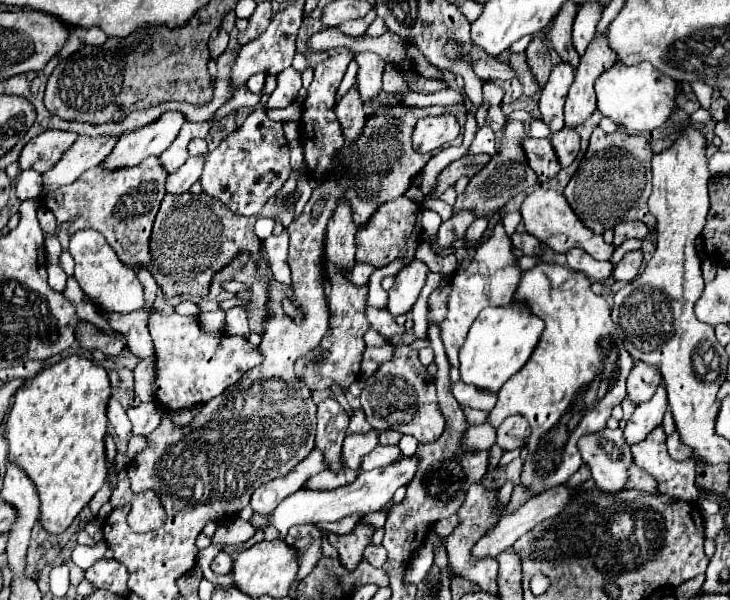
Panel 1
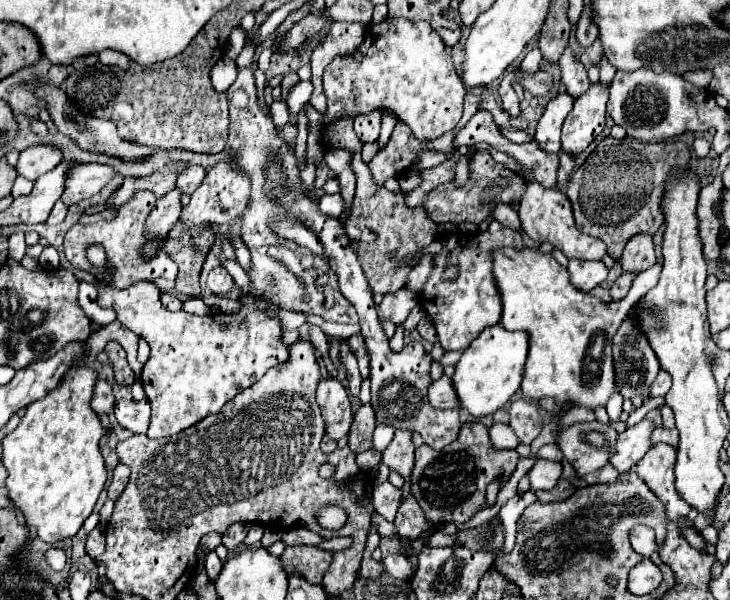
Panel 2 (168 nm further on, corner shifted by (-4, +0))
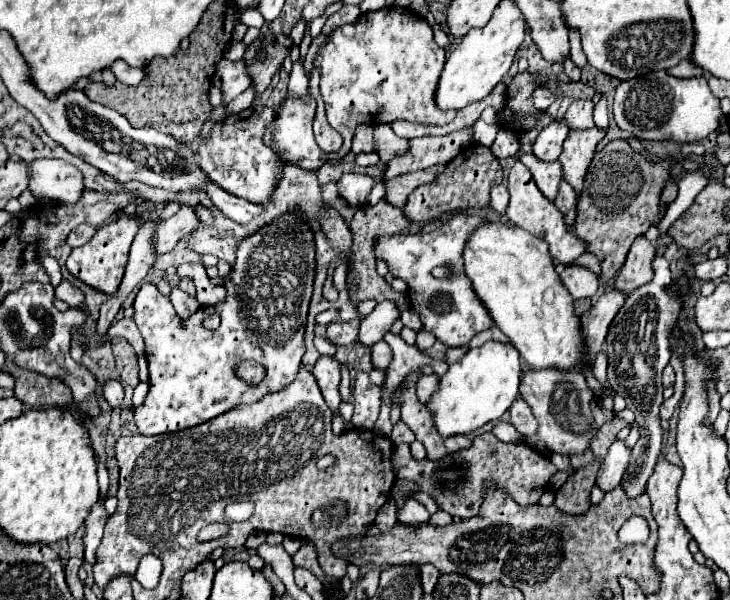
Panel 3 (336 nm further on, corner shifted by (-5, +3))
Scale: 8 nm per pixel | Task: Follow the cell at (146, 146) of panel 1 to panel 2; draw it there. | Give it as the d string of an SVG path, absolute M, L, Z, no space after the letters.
M79 164L73 168L73 174L67 178L61 200L67 206L71 206L79 200L91 198L101 188L105 188L113 176L117 176L117 172L107 164Z

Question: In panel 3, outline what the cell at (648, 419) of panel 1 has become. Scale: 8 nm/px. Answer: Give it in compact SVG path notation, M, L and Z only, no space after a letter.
M614 441L612 447L608 449L608 455L598 471L596 485L606 493L612 491L614 487L620 485L620 479L624 475L624 467L628 463L628 453L630 449L624 445L624 441Z

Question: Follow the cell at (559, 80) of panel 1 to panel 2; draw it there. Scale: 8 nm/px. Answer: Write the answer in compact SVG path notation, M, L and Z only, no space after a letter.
M557 92L549 100L535 132L535 140L539 142L539 146L543 146L543 150L547 152L561 150L561 126L571 108L573 108L573 96L569 92Z

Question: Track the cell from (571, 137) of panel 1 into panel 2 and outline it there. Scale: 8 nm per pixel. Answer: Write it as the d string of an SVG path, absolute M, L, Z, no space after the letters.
M561 150L559 152L559 172L557 172L557 188L561 190L561 192L565 192L565 184L567 184L567 178L569 178L569 174L573 172L573 168L575 168L575 156L573 154L567 154L565 150Z

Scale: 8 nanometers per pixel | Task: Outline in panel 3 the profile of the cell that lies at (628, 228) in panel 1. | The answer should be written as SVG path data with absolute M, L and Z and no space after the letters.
M646 237L636 239L636 243L632 243L630 253L626 257L624 267L618 271L616 277L616 291L620 291L622 295L630 295L634 293L638 287L646 285L652 281L652 259L654 259L654 247Z

